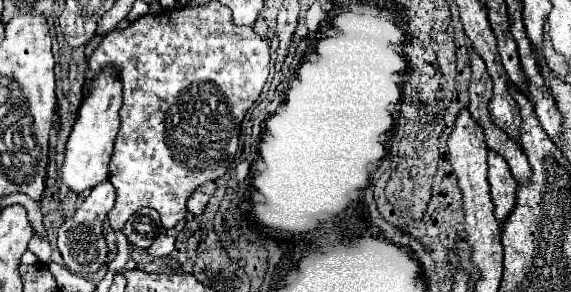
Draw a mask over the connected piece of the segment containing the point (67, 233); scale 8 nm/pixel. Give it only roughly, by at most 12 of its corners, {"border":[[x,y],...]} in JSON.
{"border":[[109,180],[97,184],[59,226],[67,270],[105,264],[103,220],[115,202]]}

